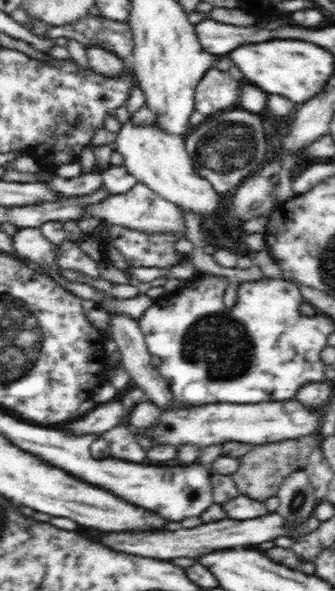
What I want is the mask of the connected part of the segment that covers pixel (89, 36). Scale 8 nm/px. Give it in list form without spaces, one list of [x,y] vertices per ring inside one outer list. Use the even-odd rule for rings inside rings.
[[[103,16],[79,20],[68,26],[47,26],[46,38],[65,37],[80,42],[86,49],[101,48],[121,58],[132,56],[135,44],[127,23],[106,19]]]

